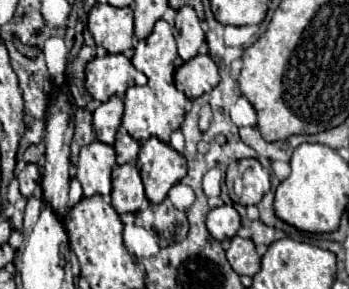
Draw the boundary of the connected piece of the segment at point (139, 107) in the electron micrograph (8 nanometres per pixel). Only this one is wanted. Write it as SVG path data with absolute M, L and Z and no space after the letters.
M159 19L155 23L153 33L139 41L133 55L133 65L141 73L147 75L145 87L133 87L125 93L125 115L123 115L123 129L137 141L145 141L149 137L157 137L163 143L169 143L169 135L181 127L185 117L185 103L187 97L175 89L173 73L175 73L175 59L177 59L177 47L173 29L167 21Z

